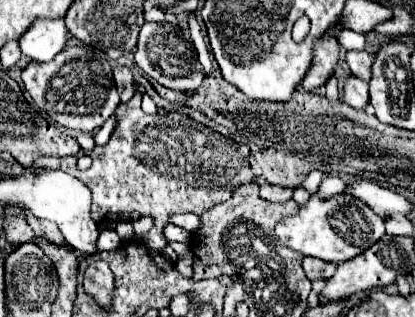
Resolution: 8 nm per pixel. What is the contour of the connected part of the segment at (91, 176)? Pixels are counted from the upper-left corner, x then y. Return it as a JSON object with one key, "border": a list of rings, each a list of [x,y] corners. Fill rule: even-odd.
{"border":[[[135,92],[129,102],[121,102],[115,108],[117,126],[106,145],[95,146],[96,149],[93,151],[81,151],[77,155],[62,158],[41,156],[33,162],[31,168],[61,169],[81,178],[93,192],[91,216],[95,222],[133,222],[141,216],[151,216],[155,224],[153,230],[149,230],[143,236],[143,240],[149,244],[149,248],[157,252],[161,252],[165,246],[171,246],[179,256],[177,260],[179,274],[185,278],[193,278],[193,255],[189,245],[169,242],[163,236],[163,230],[169,224],[169,216],[183,212],[201,214],[205,210],[211,210],[215,204],[229,200],[235,188],[239,188],[239,184],[257,182],[257,176],[251,172],[247,160],[249,148],[225,138],[223,134],[195,122],[193,118],[181,112],[169,112],[165,116],[145,114],[139,102],[141,96],[139,92]],[[85,154],[92,158],[92,165],[89,170],[81,172],[77,170],[76,162]],[[181,180],[217,182],[217,194],[193,194],[193,196],[189,194],[189,200],[185,196],[185,202],[181,202],[181,206],[177,204],[177,210],[145,210],[151,204],[163,202],[159,198],[167,198],[167,190],[171,192],[171,184],[175,190],[175,184],[179,184]]]}

